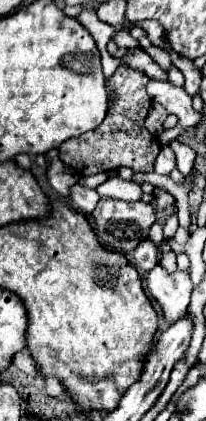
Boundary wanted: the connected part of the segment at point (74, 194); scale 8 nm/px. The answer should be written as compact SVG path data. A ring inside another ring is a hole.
M80 184L72 186L70 202L72 202L72 206L74 206L74 208L78 208L80 212L90 214L90 212L96 208L98 200L100 200L100 196L98 196L98 192L96 192L96 190L88 190L88 188L80 186Z

